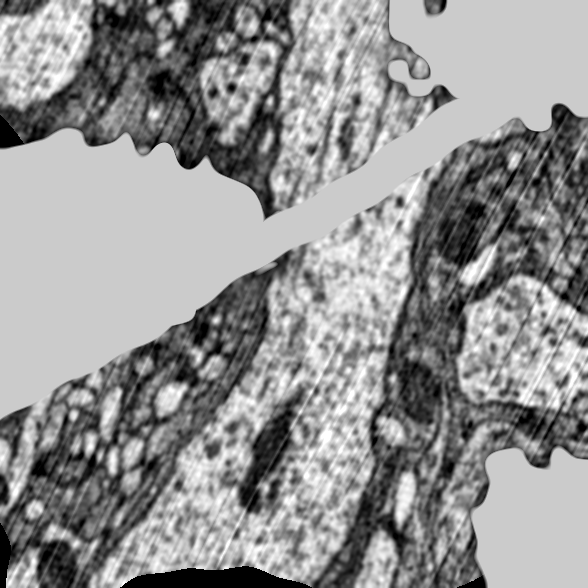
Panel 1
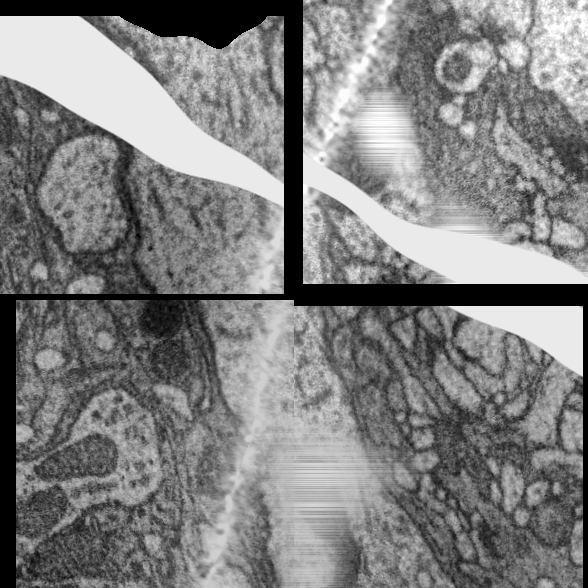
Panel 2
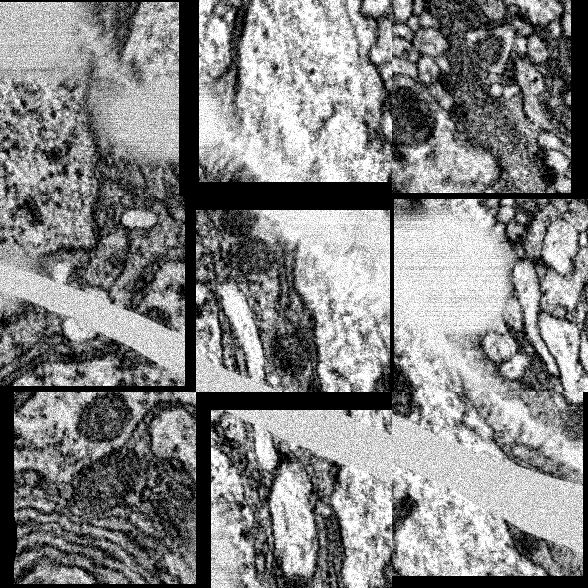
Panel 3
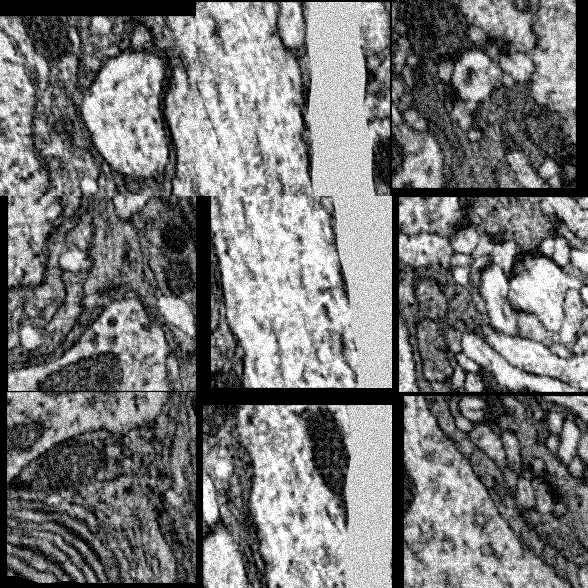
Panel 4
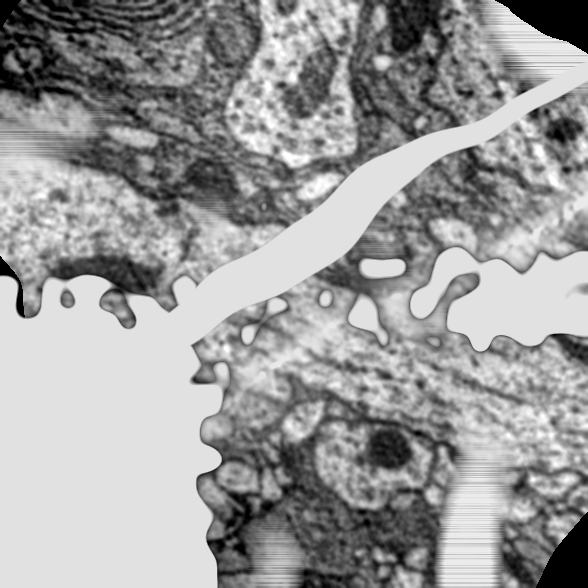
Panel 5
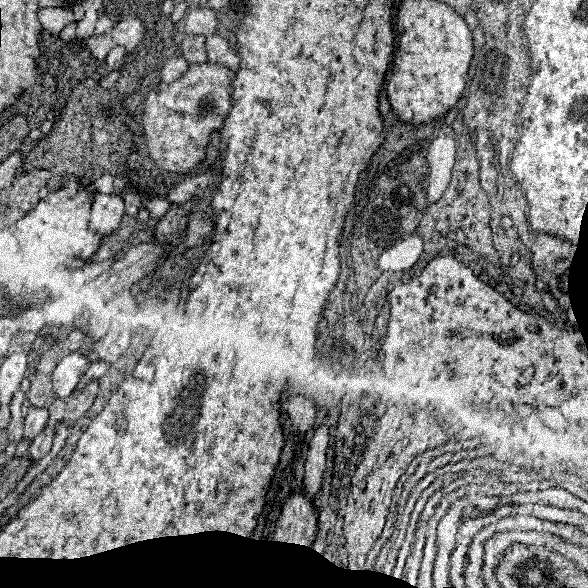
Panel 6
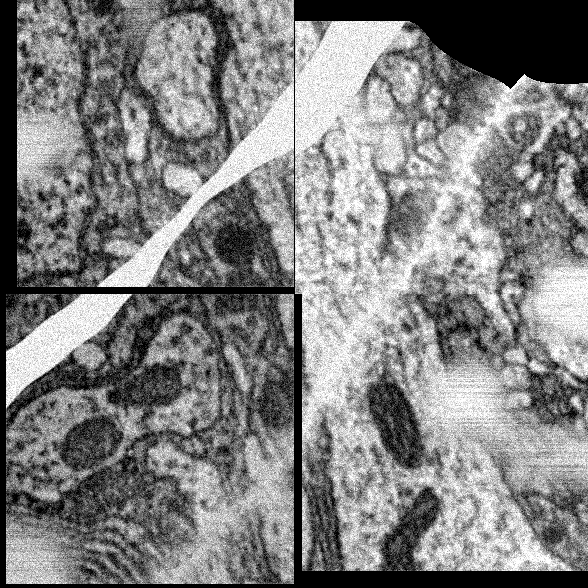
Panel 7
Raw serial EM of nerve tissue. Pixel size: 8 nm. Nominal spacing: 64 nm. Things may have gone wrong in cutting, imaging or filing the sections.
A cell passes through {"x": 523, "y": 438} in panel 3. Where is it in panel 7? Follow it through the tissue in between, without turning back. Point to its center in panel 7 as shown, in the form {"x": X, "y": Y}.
{"x": 539, "y": 484}

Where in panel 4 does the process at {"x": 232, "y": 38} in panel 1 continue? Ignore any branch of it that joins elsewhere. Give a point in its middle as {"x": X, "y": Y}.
{"x": 413, "y": 119}

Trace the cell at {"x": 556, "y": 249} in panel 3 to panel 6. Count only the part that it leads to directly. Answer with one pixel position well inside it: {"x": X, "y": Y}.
{"x": 56, "y": 231}

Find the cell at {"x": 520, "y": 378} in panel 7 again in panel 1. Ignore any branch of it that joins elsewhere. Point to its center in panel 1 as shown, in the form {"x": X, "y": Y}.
{"x": 195, "y": 356}

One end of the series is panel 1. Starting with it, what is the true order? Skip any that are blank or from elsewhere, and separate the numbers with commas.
1, 6, 5, 4, 2, 7, 3

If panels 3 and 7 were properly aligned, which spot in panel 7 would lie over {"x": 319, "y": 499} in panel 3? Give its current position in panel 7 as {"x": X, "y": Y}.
{"x": 316, "y": 472}

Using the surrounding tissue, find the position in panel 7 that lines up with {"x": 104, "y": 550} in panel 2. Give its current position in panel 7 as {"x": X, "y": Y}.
{"x": 148, "y": 486}

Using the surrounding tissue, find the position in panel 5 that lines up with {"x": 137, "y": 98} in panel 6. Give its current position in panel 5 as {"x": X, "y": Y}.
{"x": 365, "y": 517}

